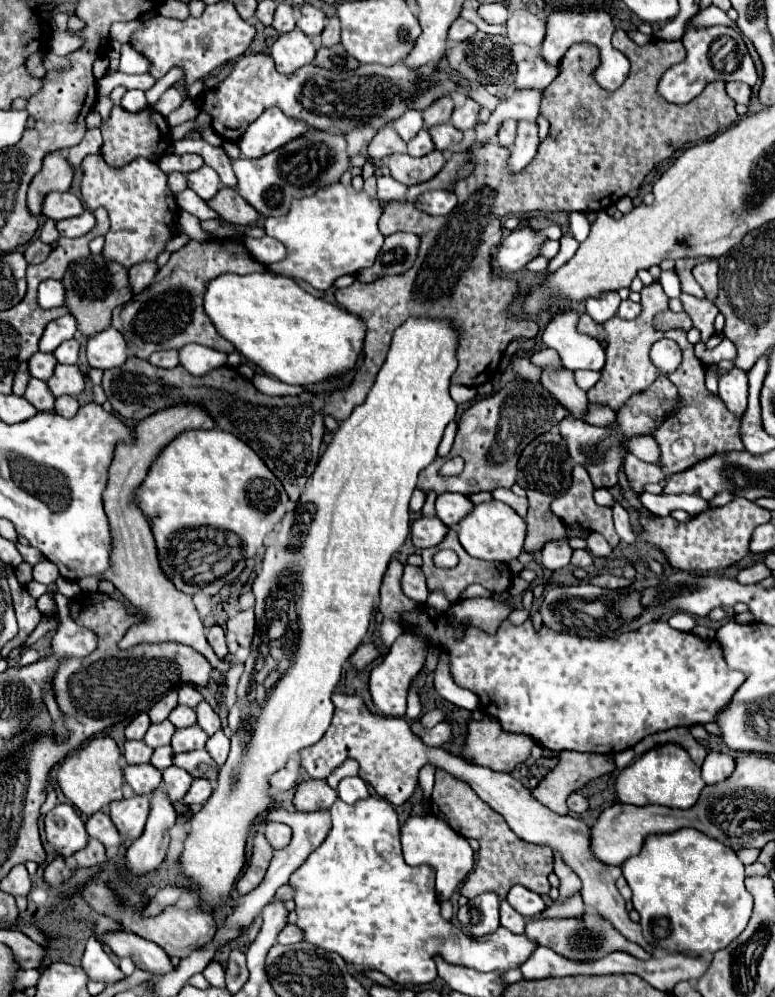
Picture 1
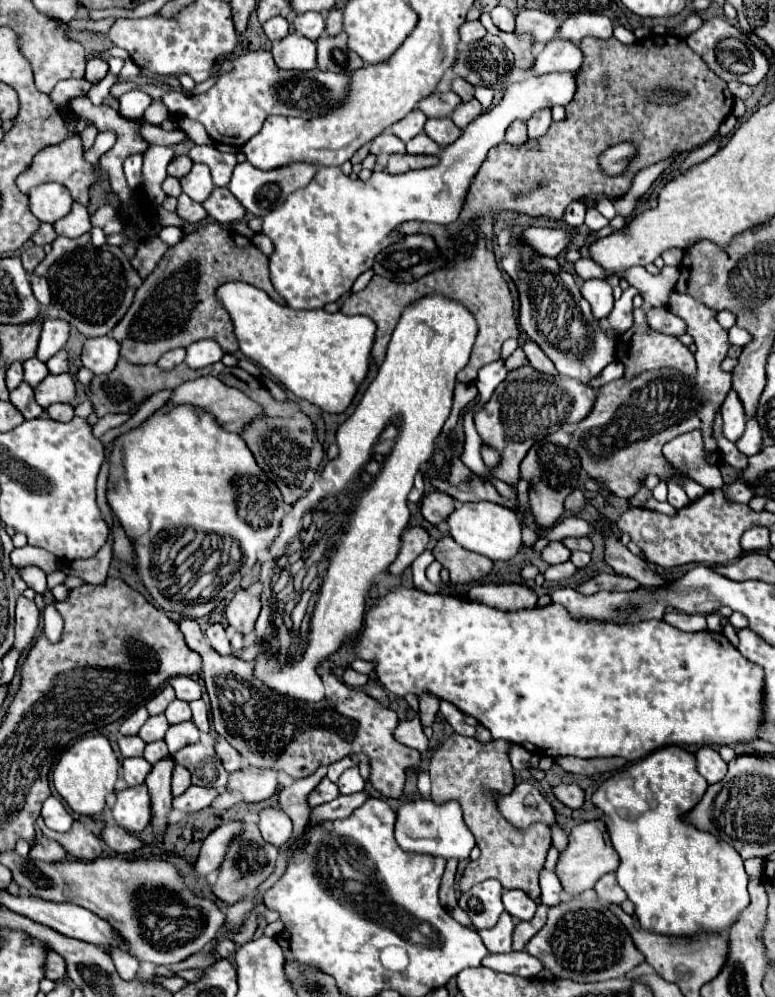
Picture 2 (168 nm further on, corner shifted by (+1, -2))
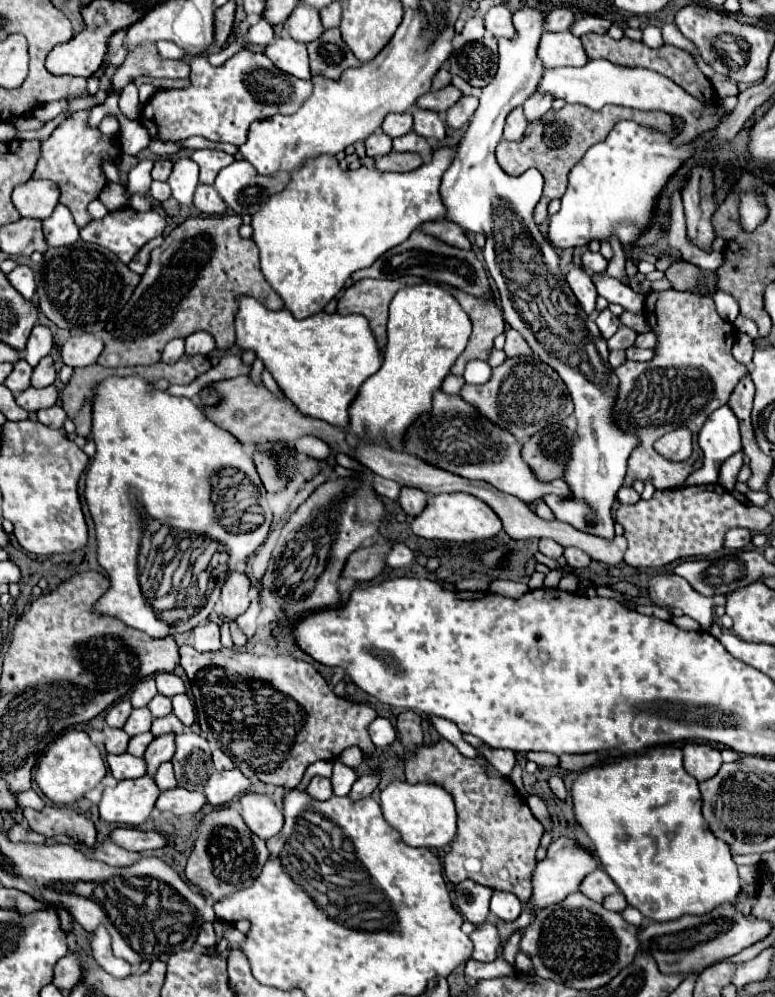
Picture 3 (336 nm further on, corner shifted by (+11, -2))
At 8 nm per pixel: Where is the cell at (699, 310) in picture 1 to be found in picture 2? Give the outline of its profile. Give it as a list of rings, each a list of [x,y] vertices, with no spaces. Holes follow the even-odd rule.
[[[672,291],[672,295],[668,297],[668,309],[674,315],[678,315],[680,319],[684,319],[686,333],[692,337],[692,341],[696,345],[696,353],[694,353],[696,367],[698,367],[696,375],[690,377],[690,375],[680,375],[680,371],[664,369],[664,371],[646,371],[644,375],[638,375],[632,381],[624,381],[624,379],[610,381],[598,389],[596,403],[594,403],[590,415],[584,417],[578,423],[576,431],[572,433],[572,447],[580,455],[582,467],[588,471],[588,475],[592,479],[604,483],[614,495],[618,495],[622,499],[630,499],[632,495],[636,495],[642,479],[646,479],[648,475],[656,475],[658,479],[666,481],[672,473],[680,473],[680,469],[676,469],[662,455],[662,445],[668,443],[668,439],[678,437],[688,431],[694,431],[694,429],[702,429],[706,455],[710,455],[718,449],[716,439],[712,435],[714,419],[716,419],[716,413],[722,407],[726,395],[732,389],[732,373],[724,373],[720,367],[720,363],[728,357],[728,349],[730,349],[728,329],[720,327],[720,323],[716,321],[716,311],[712,311],[710,307],[700,303],[700,299],[694,299],[694,297],[678,293],[678,291]]]

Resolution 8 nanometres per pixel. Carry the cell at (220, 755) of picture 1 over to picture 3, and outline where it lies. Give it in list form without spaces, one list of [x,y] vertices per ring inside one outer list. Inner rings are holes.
[[[214,749],[214,751],[212,751],[212,759],[214,759],[214,767],[216,767],[218,771],[222,771],[222,769],[232,769],[232,767],[234,767],[232,759],[230,759],[226,753],[222,753],[220,749]]]

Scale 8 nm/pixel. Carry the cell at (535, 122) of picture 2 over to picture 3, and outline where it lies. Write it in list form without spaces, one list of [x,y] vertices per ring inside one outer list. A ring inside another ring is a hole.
[[[534,93],[530,95],[530,99],[526,99],[526,103],[522,105],[524,107],[524,115],[526,115],[526,121],[532,123],[532,121],[538,121],[540,117],[544,117],[550,107],[552,107],[552,95],[542,95],[542,93]]]

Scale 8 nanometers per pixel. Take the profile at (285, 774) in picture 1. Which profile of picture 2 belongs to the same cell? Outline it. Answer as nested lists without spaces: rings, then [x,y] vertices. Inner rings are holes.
[[[258,767],[240,769],[240,771],[230,773],[226,789],[242,793],[242,799],[246,803],[264,801],[276,793],[278,773],[270,769],[258,769]]]

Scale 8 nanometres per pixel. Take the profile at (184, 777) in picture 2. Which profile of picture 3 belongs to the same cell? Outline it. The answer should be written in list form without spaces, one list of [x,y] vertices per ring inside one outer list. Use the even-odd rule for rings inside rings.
[[[162,763],[162,767],[156,771],[154,775],[154,781],[158,785],[160,791],[166,791],[166,789],[174,789],[178,783],[176,783],[176,777],[174,777],[174,769],[172,769],[172,763]]]

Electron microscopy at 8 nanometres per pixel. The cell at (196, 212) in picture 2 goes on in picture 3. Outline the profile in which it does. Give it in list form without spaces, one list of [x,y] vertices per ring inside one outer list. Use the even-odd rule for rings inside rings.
[[[112,211],[108,213],[104,219],[100,221],[90,221],[86,227],[80,229],[80,237],[88,243],[98,243],[106,249],[110,249],[112,253],[118,255],[118,259],[122,263],[130,263],[130,259],[138,253],[138,249],[148,243],[150,239],[164,235],[166,229],[166,217],[158,215],[156,211],[148,211],[148,213],[140,213],[140,211]]]

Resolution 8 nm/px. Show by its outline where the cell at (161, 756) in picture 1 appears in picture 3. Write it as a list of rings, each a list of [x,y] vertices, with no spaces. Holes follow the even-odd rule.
[[[142,733],[142,735],[132,737],[132,739],[130,739],[130,745],[128,745],[128,753],[136,755],[136,757],[144,757],[144,751],[146,751],[146,747],[150,745],[152,739],[154,739],[154,737],[152,737],[150,733]]]

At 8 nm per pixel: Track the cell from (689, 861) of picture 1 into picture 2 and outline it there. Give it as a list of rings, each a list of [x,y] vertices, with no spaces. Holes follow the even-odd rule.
[[[670,745],[632,763],[628,769],[600,783],[592,793],[592,803],[602,811],[612,847],[620,857],[616,869],[618,885],[634,903],[634,913],[642,923],[642,929],[662,935],[724,931],[734,925],[740,911],[748,907],[748,875],[738,851],[728,847],[722,839],[714,839],[711,833],[700,831],[684,821],[684,815],[696,807],[706,787],[706,779],[696,771],[694,755],[678,745]]]

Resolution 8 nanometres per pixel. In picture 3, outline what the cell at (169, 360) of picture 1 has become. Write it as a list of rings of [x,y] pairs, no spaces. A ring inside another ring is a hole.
[[[174,339],[170,341],[164,351],[162,351],[162,361],[164,363],[176,363],[184,355],[184,339]]]

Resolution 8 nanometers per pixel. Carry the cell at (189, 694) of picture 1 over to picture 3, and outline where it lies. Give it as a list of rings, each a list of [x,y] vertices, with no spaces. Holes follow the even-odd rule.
[[[158,673],[156,675],[156,685],[158,685],[158,691],[166,697],[174,697],[174,695],[186,691],[184,681],[174,673]]]

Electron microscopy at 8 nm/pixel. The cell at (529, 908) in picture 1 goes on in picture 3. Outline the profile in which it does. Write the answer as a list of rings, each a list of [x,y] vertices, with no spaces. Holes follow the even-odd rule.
[[[494,891],[492,901],[490,901],[490,911],[502,921],[514,921],[514,919],[518,919],[518,915],[522,911],[522,903],[512,893]]]

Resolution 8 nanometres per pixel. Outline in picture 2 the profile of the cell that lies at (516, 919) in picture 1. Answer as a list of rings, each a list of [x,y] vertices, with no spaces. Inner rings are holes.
[[[504,911],[492,929],[478,931],[478,935],[490,953],[508,953],[508,951],[512,951],[512,947],[510,947],[512,945],[512,931],[514,931],[514,921]]]

